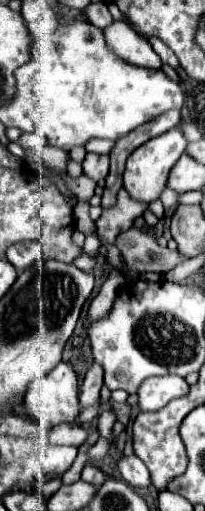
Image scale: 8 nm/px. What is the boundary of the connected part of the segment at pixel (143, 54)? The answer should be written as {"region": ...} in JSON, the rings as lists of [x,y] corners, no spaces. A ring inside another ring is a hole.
{"region":[[[115,20],[113,24],[109,24],[105,28],[105,38],[109,48],[125,58],[127,62],[135,64],[135,66],[145,66],[145,68],[161,68],[163,62],[161,58],[153,52],[151,44],[141,38],[135,30],[131,30],[125,22]]]}

